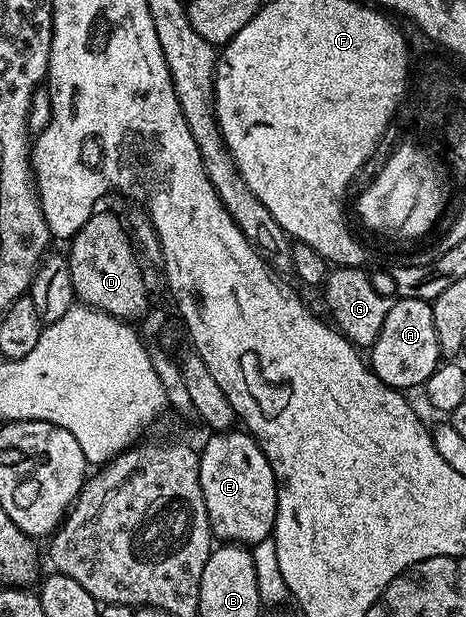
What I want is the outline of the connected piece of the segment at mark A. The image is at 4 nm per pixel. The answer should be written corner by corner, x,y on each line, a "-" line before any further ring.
403,297
394,300
390,304
387,311
387,319
383,319
383,331
379,331
379,335
375,339
375,343
371,346
371,352
368,354
367,361
371,366
373,374
380,381
387,383
392,389
398,391
410,391
416,385
424,386
442,364
441,348
439,347
439,337
435,335
435,318
431,315
433,310
430,302
423,299
411,299

